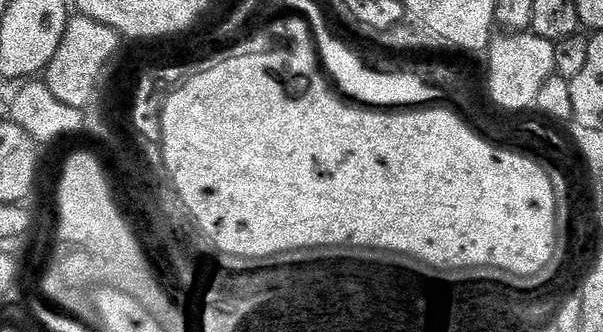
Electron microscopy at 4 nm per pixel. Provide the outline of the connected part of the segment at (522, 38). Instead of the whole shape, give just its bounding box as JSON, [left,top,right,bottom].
[490,33,556,113]

